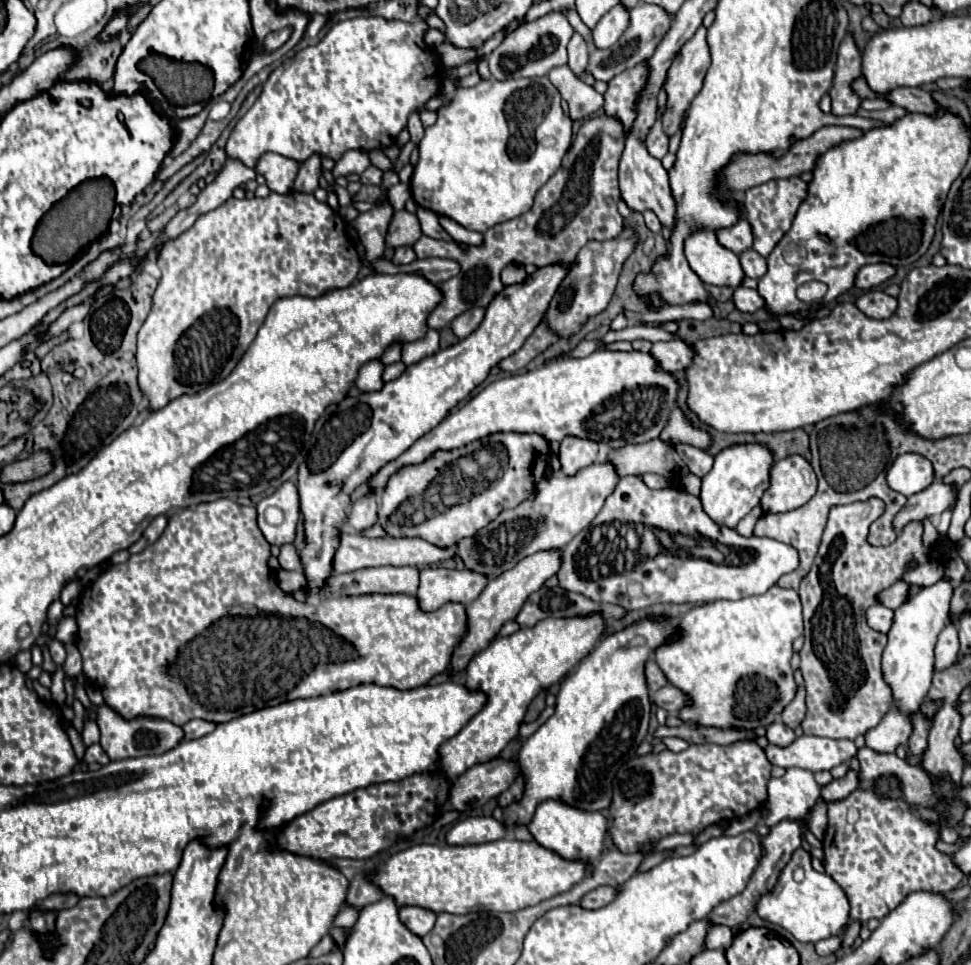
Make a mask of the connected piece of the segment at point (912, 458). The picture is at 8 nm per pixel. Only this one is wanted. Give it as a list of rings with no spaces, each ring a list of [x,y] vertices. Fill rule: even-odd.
[[[913,452],[897,456],[887,472],[887,484],[907,498],[931,486],[933,480],[933,464],[925,456]]]

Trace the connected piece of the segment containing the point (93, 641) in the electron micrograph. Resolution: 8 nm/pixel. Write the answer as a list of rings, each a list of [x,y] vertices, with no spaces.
[[[221,498],[215,502],[203,502],[193,508],[175,510],[169,514],[169,524],[155,544],[147,546],[139,554],[133,554],[123,564],[109,566],[95,582],[91,582],[89,586],[83,588],[83,592],[79,596],[79,604],[77,604],[77,624],[79,624],[77,648],[83,656],[83,674],[101,688],[105,702],[113,710],[117,710],[123,718],[161,716],[179,726],[183,726],[187,720],[203,718],[203,720],[213,720],[219,724],[219,722],[227,722],[237,716],[243,716],[245,712],[251,712],[251,710],[261,710],[261,708],[275,706],[275,704],[281,704],[287,700],[331,694],[331,692],[347,690],[347,688],[359,686],[359,684],[379,684],[379,686],[391,686],[397,690],[411,690],[415,686],[427,684],[433,676],[437,676],[449,668],[455,646],[459,646],[461,638],[465,638],[465,634],[469,630],[465,606],[461,606],[459,602],[447,602],[445,606],[441,606],[433,612],[425,612],[419,608],[417,598],[413,598],[409,594],[333,596],[321,592],[311,596],[306,602],[299,602],[291,596],[285,596],[283,590],[277,586],[277,578],[267,566],[267,560],[271,556],[271,546],[265,540],[265,536],[261,534],[261,530],[257,528],[255,518],[257,518],[255,506],[242,506],[233,500],[227,500],[227,498]]]

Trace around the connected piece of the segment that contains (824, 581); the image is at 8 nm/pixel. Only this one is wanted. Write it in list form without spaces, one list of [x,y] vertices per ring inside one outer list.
[[[879,498],[831,508],[815,562],[801,580],[805,644],[799,656],[807,688],[803,734],[855,740],[855,736],[877,726],[891,708],[889,686],[881,678],[881,654],[887,636],[869,628],[865,610],[879,604],[879,592],[899,582],[915,560],[929,560],[931,550],[923,544],[921,522],[909,522],[889,546],[869,544],[869,526],[881,512],[883,502]]]

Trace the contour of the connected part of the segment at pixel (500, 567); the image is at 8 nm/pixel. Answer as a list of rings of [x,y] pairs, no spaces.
[[[611,462],[591,464],[575,476],[551,474],[539,482],[537,498],[533,502],[521,502],[511,510],[503,510],[487,528],[479,530],[471,538],[463,538],[457,544],[457,554],[467,568],[495,578],[513,568],[519,560],[539,550],[563,548],[573,536],[577,536],[599,514],[605,498],[613,494],[621,476],[613,470]]]

